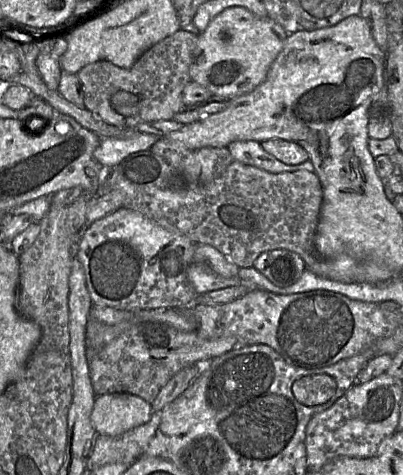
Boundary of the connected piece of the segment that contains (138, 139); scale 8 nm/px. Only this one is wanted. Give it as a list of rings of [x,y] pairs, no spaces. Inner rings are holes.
[[[127,130],[125,137],[102,138],[93,156],[103,168],[112,169],[133,153],[150,150],[160,136]]]

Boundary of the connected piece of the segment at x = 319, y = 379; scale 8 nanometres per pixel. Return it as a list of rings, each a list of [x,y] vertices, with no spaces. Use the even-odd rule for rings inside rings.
[[[329,375],[303,376],[292,385],[295,399],[305,406],[316,406],[328,402],[336,392],[336,382]]]

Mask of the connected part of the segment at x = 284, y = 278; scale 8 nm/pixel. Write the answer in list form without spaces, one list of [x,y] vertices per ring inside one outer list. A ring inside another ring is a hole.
[[[286,249],[261,253],[255,260],[253,268],[273,285],[280,288],[295,284],[306,270],[302,258]]]

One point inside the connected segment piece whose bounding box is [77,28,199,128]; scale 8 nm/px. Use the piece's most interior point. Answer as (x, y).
(151, 90)

